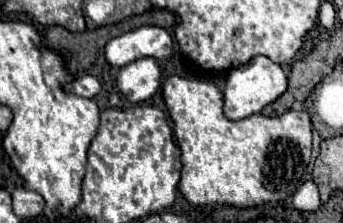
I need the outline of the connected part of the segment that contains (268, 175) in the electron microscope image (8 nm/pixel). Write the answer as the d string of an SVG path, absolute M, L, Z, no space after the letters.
M179 75L169 77L163 83L163 99L173 119L173 131L181 147L181 181L179 191L191 205L235 205L251 207L263 201L287 199L303 181L305 169L311 159L311 119L307 111L289 109L281 117L259 115L251 119L231 121L223 113L223 93L215 83L185 79Z

